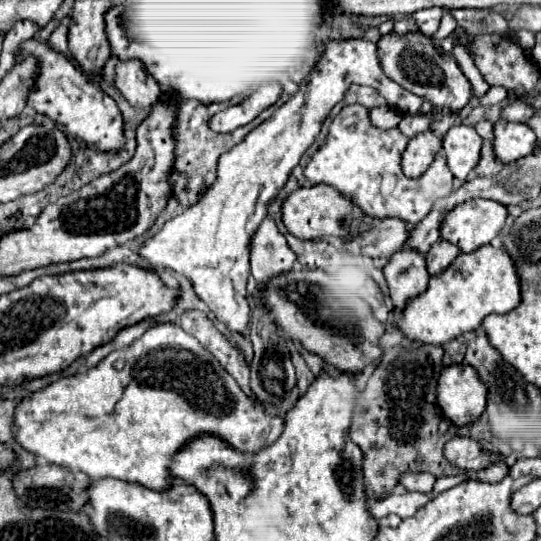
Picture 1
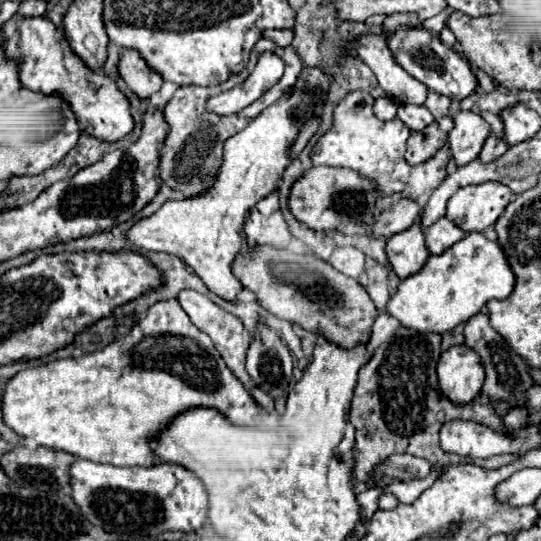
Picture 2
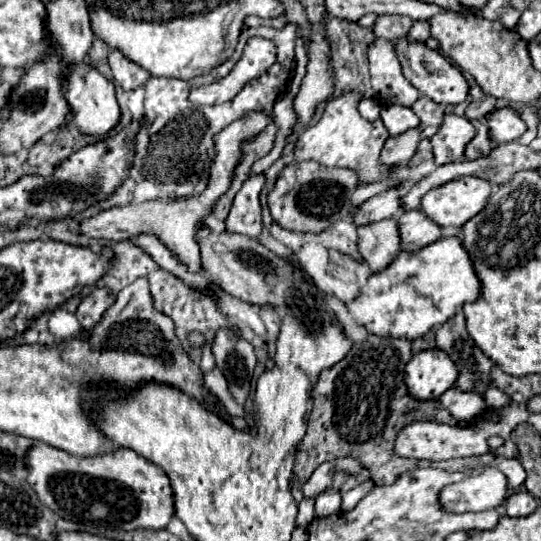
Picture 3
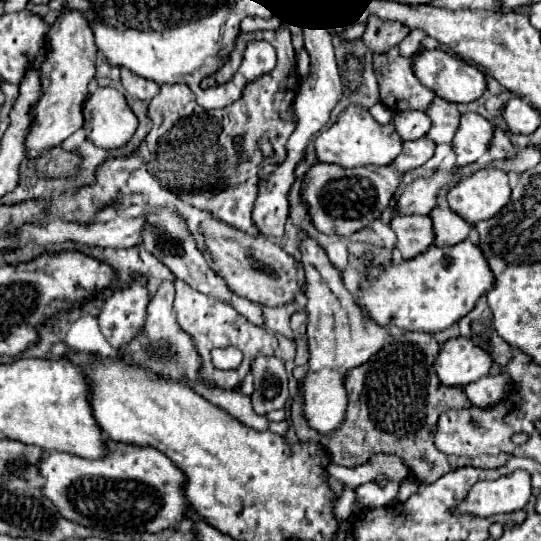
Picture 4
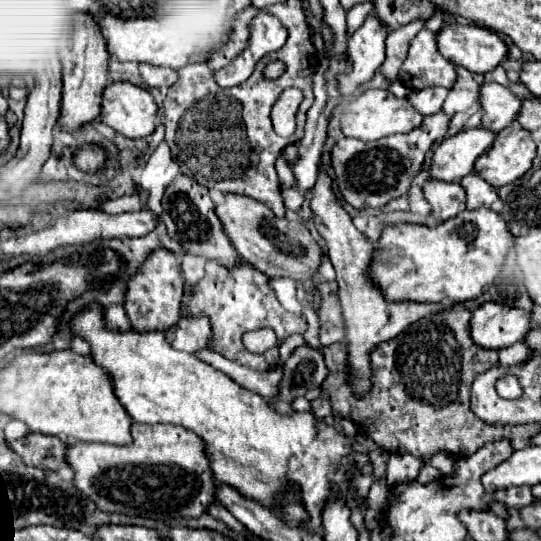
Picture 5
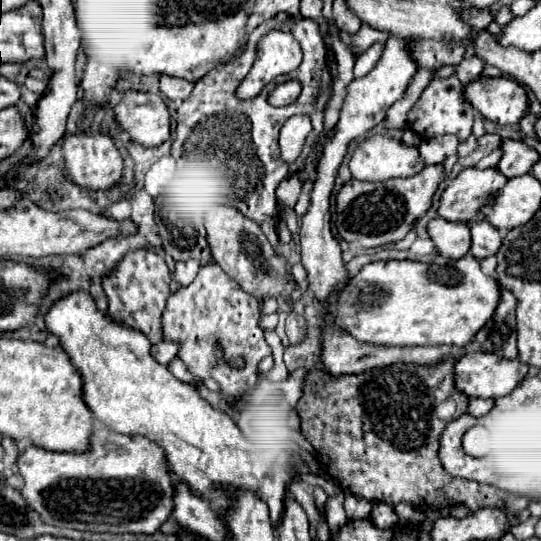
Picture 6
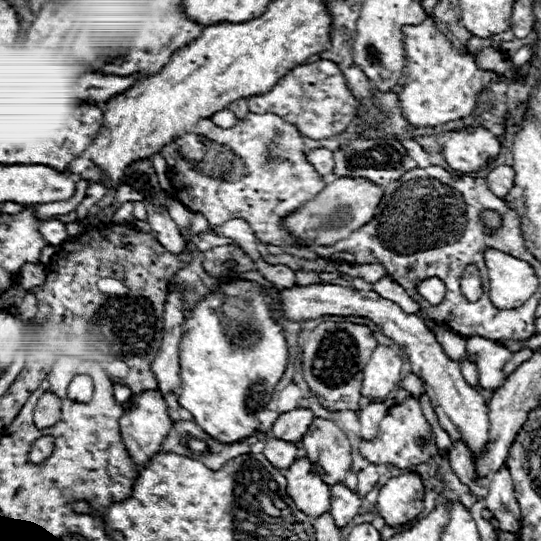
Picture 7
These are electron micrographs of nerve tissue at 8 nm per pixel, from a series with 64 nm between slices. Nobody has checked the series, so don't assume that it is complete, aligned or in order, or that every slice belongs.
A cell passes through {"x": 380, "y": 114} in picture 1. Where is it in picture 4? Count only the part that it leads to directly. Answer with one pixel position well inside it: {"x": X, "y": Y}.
{"x": 380, "y": 113}

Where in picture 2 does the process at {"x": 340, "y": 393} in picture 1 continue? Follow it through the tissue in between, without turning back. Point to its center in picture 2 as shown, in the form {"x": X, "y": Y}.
{"x": 297, "y": 504}

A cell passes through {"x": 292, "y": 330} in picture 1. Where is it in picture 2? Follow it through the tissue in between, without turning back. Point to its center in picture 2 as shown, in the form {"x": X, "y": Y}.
{"x": 305, "y": 290}

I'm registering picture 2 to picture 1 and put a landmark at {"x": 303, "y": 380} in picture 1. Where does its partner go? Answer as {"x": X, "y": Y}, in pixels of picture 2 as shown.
{"x": 301, "y": 364}

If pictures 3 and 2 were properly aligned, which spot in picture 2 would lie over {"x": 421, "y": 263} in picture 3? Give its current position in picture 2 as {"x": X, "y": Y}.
{"x": 451, "y": 262}

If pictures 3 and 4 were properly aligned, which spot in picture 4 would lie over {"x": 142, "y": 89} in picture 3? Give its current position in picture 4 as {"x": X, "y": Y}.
{"x": 153, "y": 97}

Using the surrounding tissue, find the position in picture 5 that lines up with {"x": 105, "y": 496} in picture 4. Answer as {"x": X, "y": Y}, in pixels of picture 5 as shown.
{"x": 146, "y": 484}

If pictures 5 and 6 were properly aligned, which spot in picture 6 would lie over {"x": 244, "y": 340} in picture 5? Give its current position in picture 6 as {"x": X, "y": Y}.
{"x": 223, "y": 359}

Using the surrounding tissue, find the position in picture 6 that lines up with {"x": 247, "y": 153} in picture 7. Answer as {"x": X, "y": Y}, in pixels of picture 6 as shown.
{"x": 201, "y": 337}

